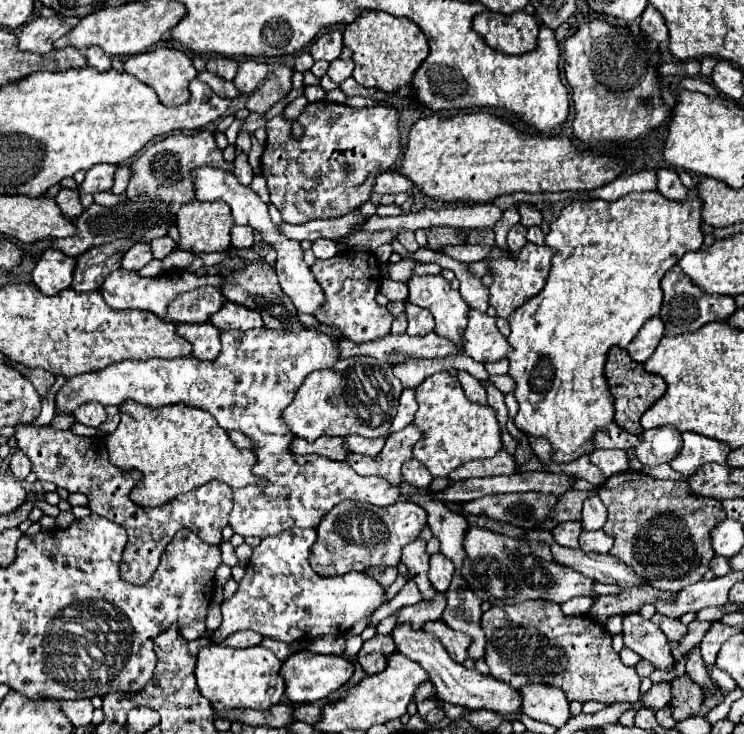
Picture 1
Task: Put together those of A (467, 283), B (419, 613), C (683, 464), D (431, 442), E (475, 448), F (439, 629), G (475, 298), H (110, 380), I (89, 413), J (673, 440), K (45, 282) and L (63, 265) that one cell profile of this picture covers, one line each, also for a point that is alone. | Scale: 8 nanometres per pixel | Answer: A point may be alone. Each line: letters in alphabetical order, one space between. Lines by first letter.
A G
B
C
D E
F
H
I
J
K L

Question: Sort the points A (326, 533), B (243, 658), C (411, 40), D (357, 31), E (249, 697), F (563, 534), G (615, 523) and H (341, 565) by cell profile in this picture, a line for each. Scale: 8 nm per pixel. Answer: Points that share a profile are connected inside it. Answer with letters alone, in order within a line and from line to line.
A H
B E
C D
F
G

